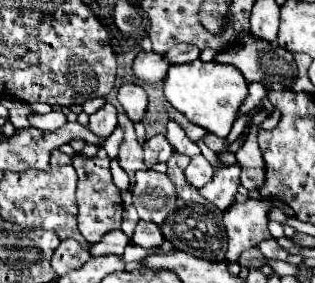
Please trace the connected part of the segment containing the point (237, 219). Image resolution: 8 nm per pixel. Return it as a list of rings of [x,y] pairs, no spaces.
[[[248,198],[244,203],[234,203],[226,212],[224,212],[224,224],[226,224],[226,234],[228,234],[228,250],[226,250],[226,260],[230,264],[238,262],[238,256],[260,244],[262,240],[268,240],[270,238],[270,232],[268,232],[268,210],[272,208],[274,204],[270,200],[262,202],[260,199]]]

